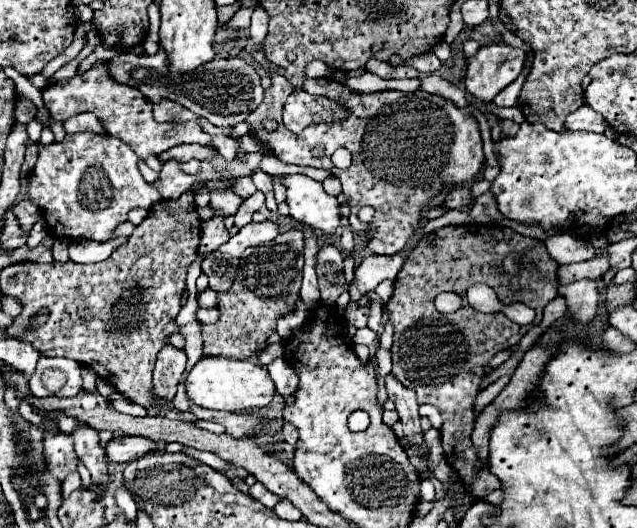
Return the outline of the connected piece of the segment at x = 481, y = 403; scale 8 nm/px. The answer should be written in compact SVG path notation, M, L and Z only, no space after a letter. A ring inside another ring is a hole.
M502 376L489 387L482 390L474 402L476 413L482 412L486 405L489 405L500 393L500 391L509 383L510 376Z

